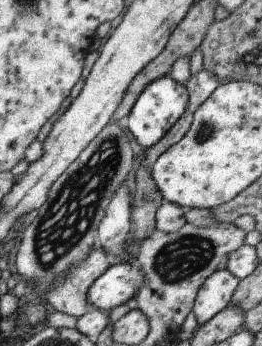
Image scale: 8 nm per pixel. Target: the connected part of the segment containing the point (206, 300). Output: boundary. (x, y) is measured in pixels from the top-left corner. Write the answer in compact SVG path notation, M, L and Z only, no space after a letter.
M227 268L214 271L204 279L192 303L199 326L227 307L237 284L238 279Z

